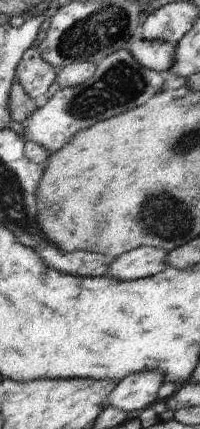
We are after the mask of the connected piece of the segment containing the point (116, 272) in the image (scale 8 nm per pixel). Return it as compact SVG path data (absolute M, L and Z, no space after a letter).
M141 247L114 259L107 277L117 281L140 281L168 269L167 251Z

